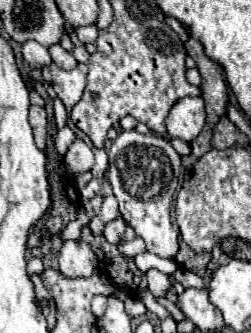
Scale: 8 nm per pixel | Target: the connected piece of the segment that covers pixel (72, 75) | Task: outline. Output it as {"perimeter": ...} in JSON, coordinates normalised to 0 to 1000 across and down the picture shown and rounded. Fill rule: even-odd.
{"perimeter":[[[207,186],[199,198],[167,204],[175,240],[215,264],[231,294],[255,300],[271,342],[287,318],[327,294],[327,276],[343,264],[343,222],[351,222],[343,192],[303,192],[287,210],[247,210]]]}

